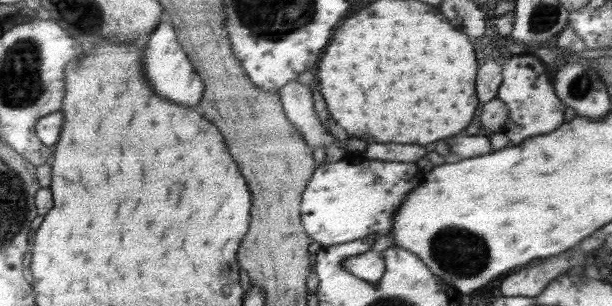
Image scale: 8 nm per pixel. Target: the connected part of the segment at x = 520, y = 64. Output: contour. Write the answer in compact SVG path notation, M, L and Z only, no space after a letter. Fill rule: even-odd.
M534 53L513 55L513 57L501 57L503 64L504 83L500 88L499 98L509 106L511 110L511 118L507 121L507 125L503 132L512 140L513 144L518 145L525 142L528 138L538 137L539 135L554 133L565 123L565 110L567 104L559 97L558 91L555 88L555 82L551 76L551 70L545 62Z

